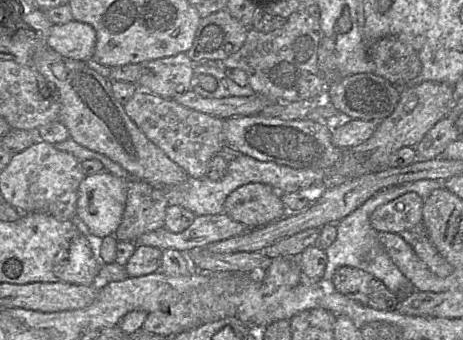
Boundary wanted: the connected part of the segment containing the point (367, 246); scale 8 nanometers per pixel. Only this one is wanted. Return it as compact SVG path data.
M423 179L386 188L369 198L359 208L337 222L337 237L335 241L325 249L328 260L322 280L324 280L326 284L330 284L333 274L338 268L349 266L372 274L375 278L383 282L395 295L400 295L400 290L409 293L412 291L413 293L415 291L414 286L394 264L380 243L379 231L372 227L370 216L379 206L389 203L408 192L415 192L425 200L434 190L443 187L444 181L445 180L439 179Z

